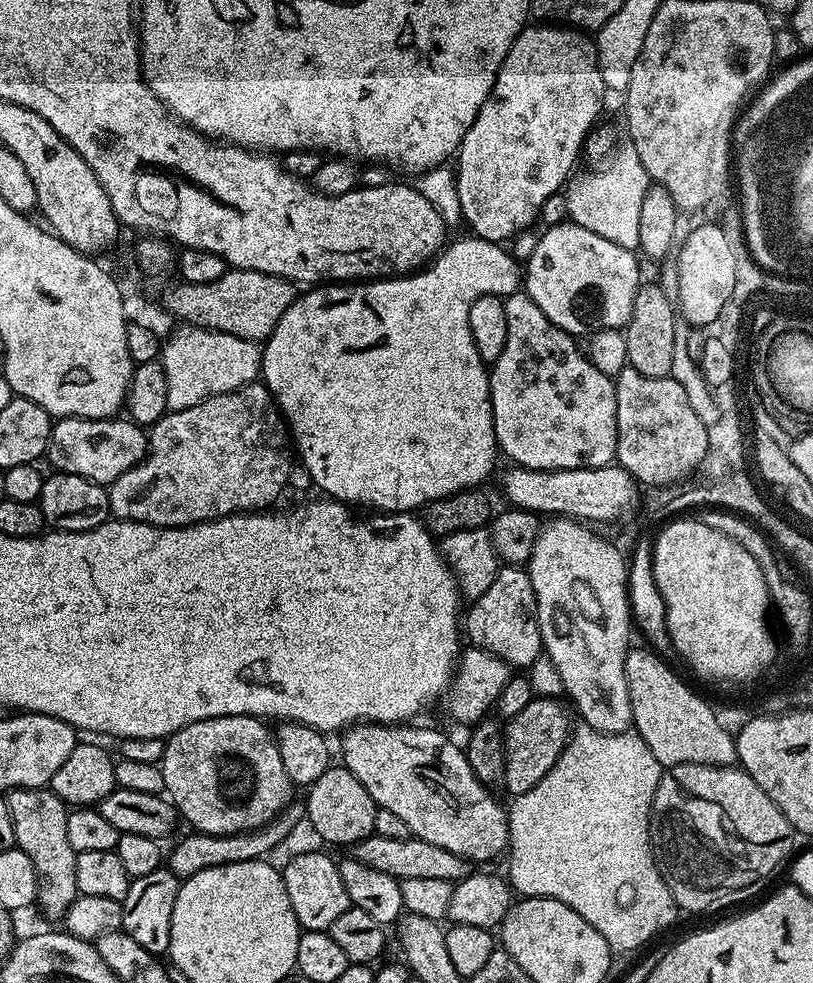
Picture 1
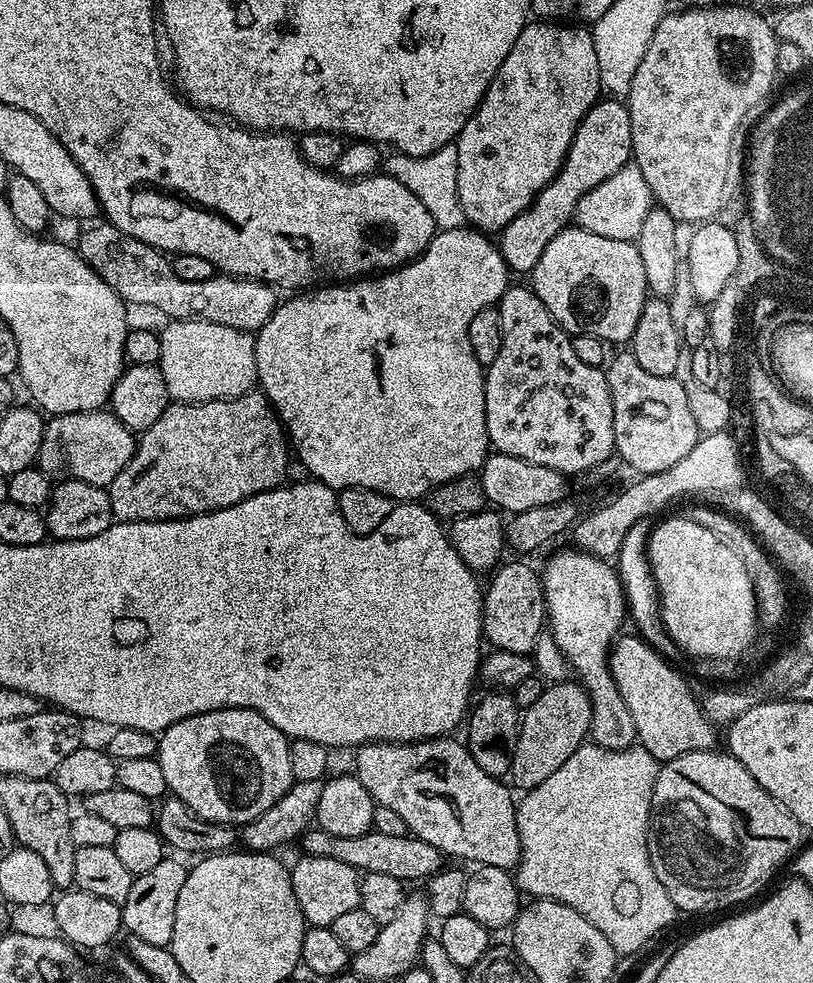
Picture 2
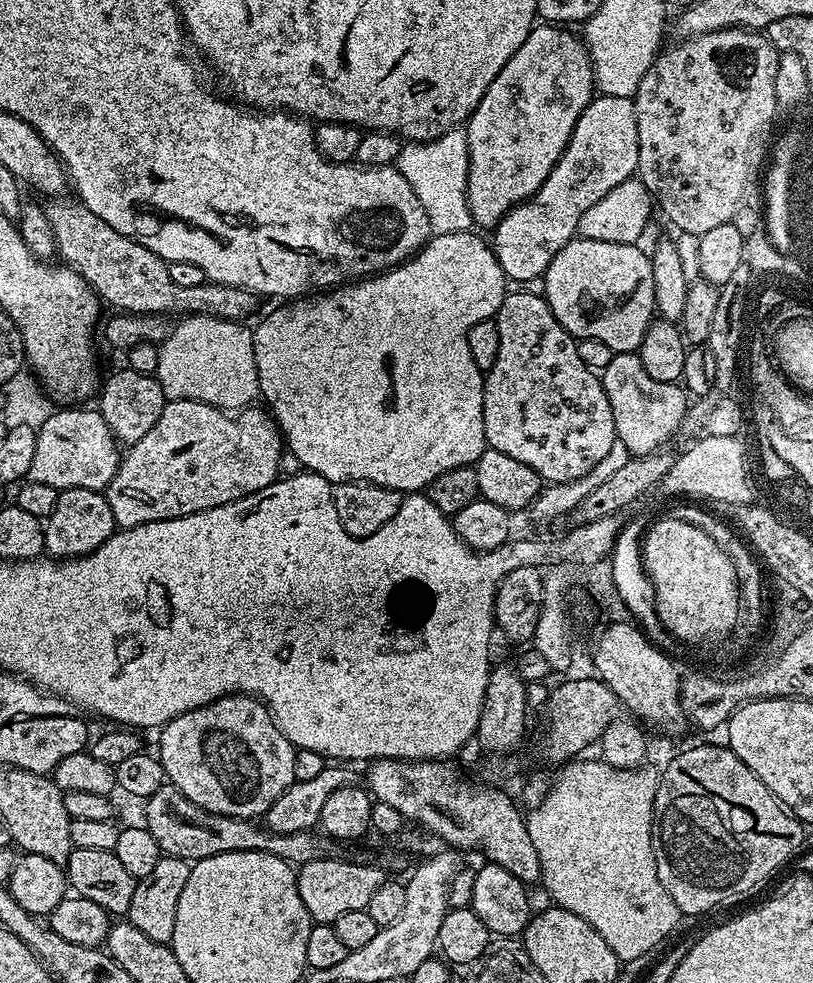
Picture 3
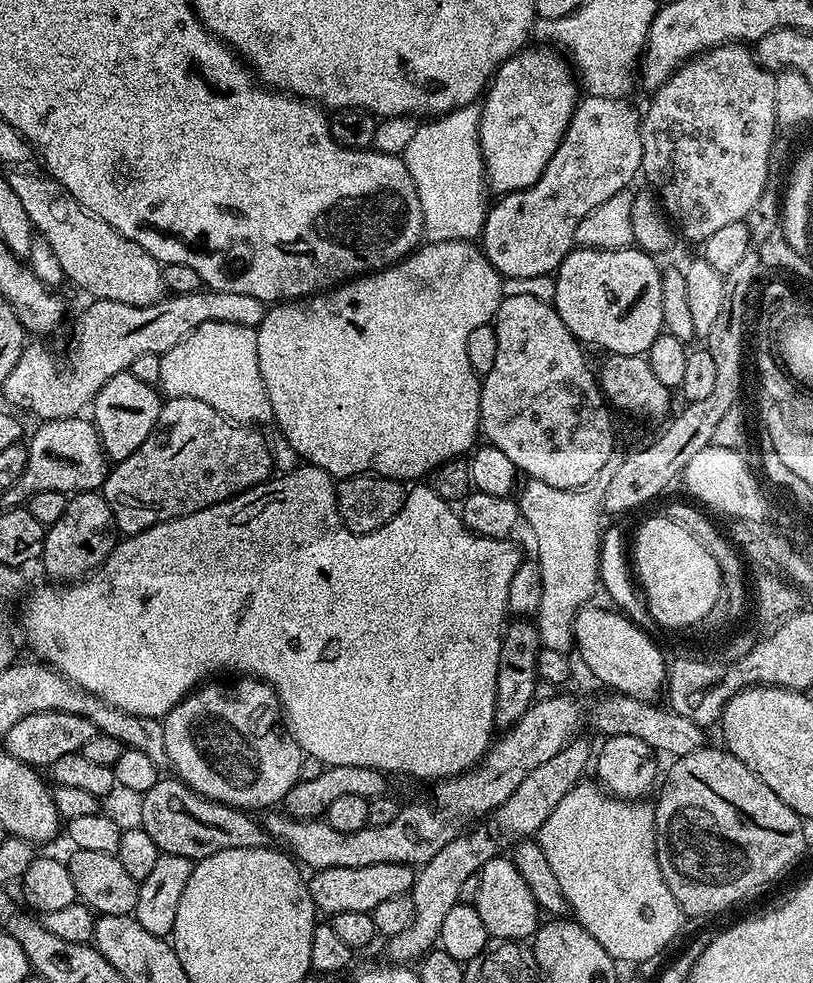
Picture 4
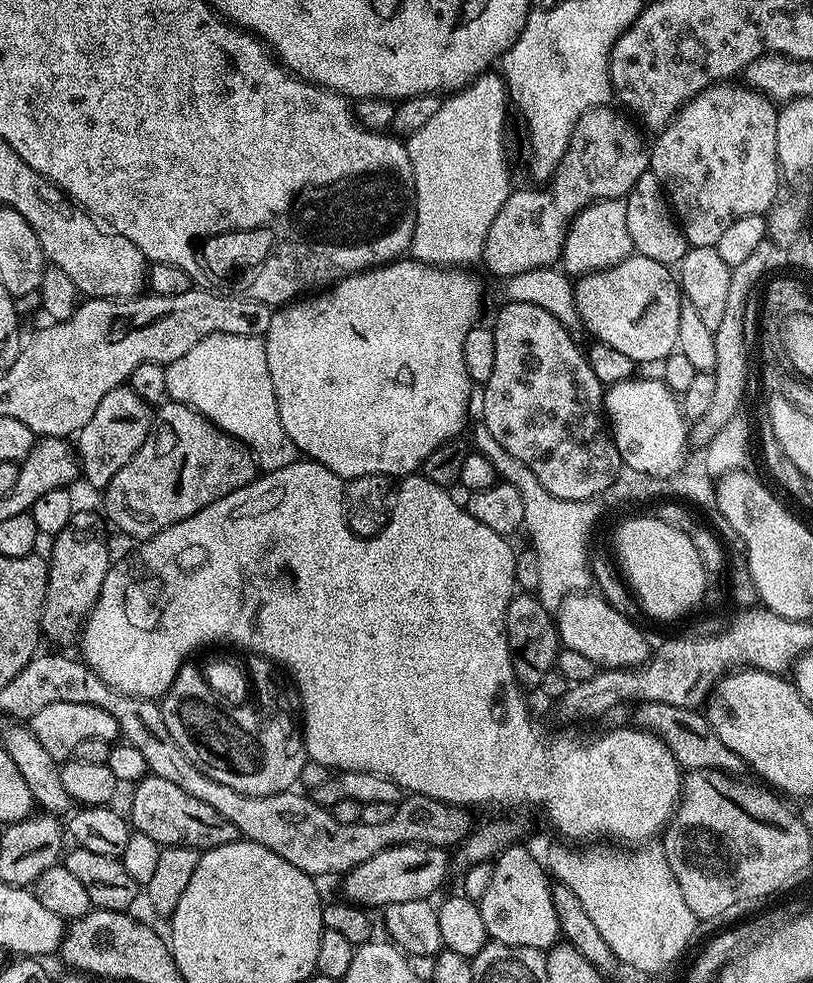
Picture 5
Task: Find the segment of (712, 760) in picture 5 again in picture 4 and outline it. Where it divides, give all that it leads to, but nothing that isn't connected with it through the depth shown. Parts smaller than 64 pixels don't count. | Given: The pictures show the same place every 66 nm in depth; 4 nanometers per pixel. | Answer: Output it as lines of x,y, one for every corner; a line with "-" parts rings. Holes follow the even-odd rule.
608,694
605,700
596,704
592,712
592,720
596,728
601,732
601,737
633,736
642,742
646,742
649,749
665,752
668,758
694,754
694,750
705,747
705,729
698,727
690,718
682,718
682,714
673,712
671,707
655,708
655,703
639,700
633,696
621,696

